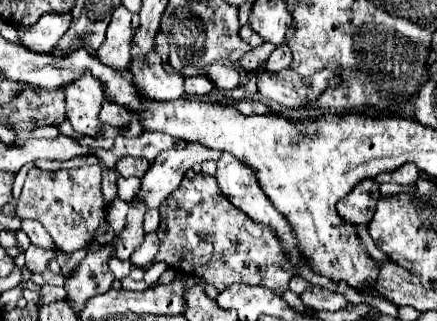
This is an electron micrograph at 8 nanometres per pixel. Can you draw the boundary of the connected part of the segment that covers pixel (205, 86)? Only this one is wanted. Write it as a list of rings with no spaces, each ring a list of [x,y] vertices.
[[[190,76],[186,78],[186,96],[208,96],[214,84],[206,76]]]

